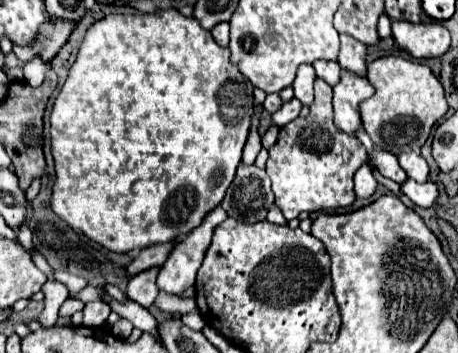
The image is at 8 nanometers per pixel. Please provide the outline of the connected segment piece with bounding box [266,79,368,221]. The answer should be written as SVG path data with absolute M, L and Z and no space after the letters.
M322 79L314 81L314 103L310 105L310 113L306 117L298 117L296 121L288 123L280 129L276 143L268 149L268 163L266 173L272 179L272 189L276 195L276 205L282 209L286 221L298 217L302 211L324 211L336 207L348 207L354 203L354 173L360 165L368 159L366 147L350 133L340 131L332 119L332 87Z

